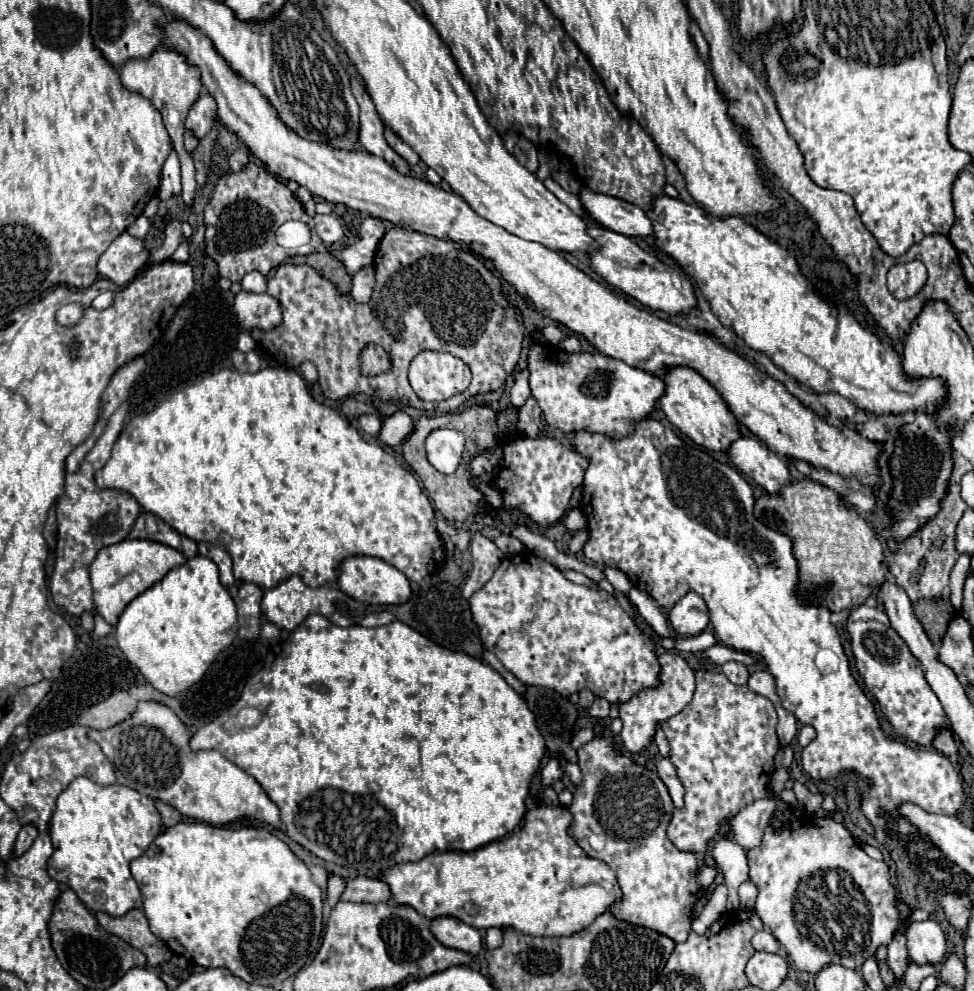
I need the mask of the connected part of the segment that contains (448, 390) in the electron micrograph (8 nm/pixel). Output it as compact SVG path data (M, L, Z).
M422 351L410 365L410 383L424 401L444 401L464 391L470 379L470 369L442 351Z

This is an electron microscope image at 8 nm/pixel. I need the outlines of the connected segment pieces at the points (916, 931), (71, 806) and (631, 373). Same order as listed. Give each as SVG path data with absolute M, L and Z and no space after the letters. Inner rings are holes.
M934 919L914 921L906 931L908 955L914 963L938 965L946 957L946 939Z
M76 777L58 797L56 811L50 819L50 839L54 853L48 859L48 875L58 883L66 883L76 891L80 901L92 911L106 911L110 915L126 915L130 909L142 907L140 889L130 875L130 861L144 855L154 837L162 831L160 815L154 807L154 801L142 797L138 791L122 785L98 785L88 777Z
M534 339L528 345L528 375L532 397L538 401L546 423L564 433L586 429L620 439L634 431L634 423L646 417L664 393L660 377L630 367L624 361L598 351L566 353L558 345Z

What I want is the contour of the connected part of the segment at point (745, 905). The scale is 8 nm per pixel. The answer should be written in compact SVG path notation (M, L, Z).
M744 881L740 885L740 909L752 909L756 895L758 895L756 885L752 881Z

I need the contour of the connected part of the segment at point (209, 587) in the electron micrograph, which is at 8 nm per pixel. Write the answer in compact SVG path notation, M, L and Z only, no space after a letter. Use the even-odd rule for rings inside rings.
M202 555L172 569L162 581L136 597L116 625L116 641L126 659L166 695L178 695L198 683L236 633L236 605L220 583L216 563Z

